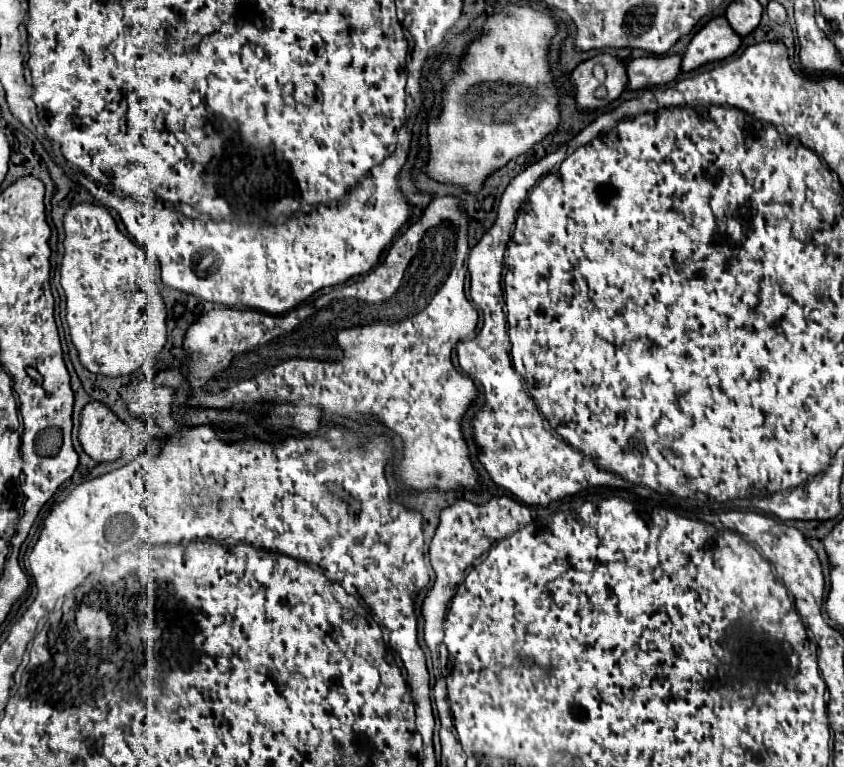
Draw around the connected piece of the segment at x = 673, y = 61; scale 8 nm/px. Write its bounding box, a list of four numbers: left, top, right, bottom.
[628,56,682,90]

